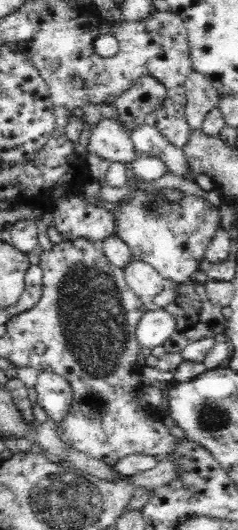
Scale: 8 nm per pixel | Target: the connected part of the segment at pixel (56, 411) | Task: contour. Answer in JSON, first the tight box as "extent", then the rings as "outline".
{"extent":[34,370,73,423],"outline":[[[51,370],[40,371],[37,384],[34,386],[37,402],[47,413],[48,419],[59,423],[72,406],[73,394],[69,382]]]}

